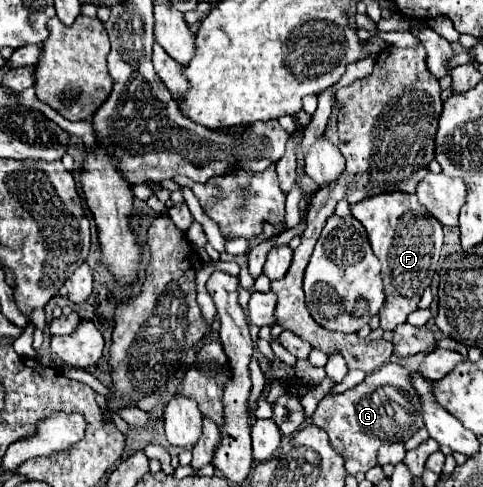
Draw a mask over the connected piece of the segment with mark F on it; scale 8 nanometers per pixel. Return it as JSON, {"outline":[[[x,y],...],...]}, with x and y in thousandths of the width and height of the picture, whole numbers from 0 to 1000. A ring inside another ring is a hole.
{"outline":[[[789,396],[747,417],[727,421],[731,446],[760,470],[772,520],[789,536],[789,569],[797,585],[797,626],[785,639],[789,671],[814,680],[839,663],[847,643],[867,630],[880,589],[892,585],[909,544],[909,515],[917,503],[917,462],[892,446],[859,400]]]}

